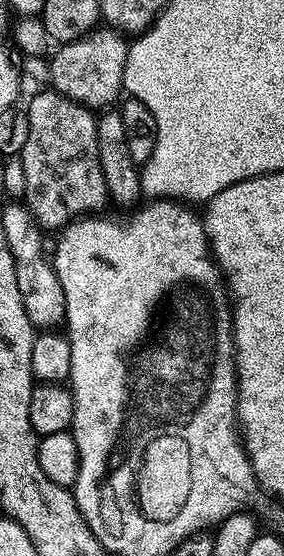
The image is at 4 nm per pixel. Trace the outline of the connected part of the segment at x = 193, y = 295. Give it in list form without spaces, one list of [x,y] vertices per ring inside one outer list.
[[[156,199],[144,202],[138,209],[132,210],[128,214],[132,214],[128,219],[80,217],[74,223],[68,223],[62,228],[55,251],[53,247],[53,262],[57,277],[61,281],[61,289],[65,289],[67,306],[65,334],[67,340],[71,342],[69,390],[75,402],[73,421],[69,430],[77,441],[79,475],[87,475],[87,471],[95,475],[95,463],[103,463],[103,455],[111,455],[111,451],[115,451],[115,443],[131,443],[131,447],[123,447],[123,455],[119,455],[119,459],[127,459],[127,463],[135,463],[135,467],[143,467],[139,475],[131,475],[131,483],[139,483],[139,495],[151,495],[151,487],[163,487],[163,483],[167,483],[163,475],[171,475],[171,503],[179,503],[179,507],[187,503],[187,527],[183,527],[183,531],[194,535],[196,531],[207,531],[211,519],[222,521],[229,513],[244,510],[239,499],[243,499],[248,504],[252,502],[253,496],[247,492],[247,471],[253,471],[253,465],[237,430],[239,373],[235,369],[233,300],[225,276],[211,256],[211,244],[204,220],[200,216],[198,219],[190,210],[194,211],[183,201]]]

